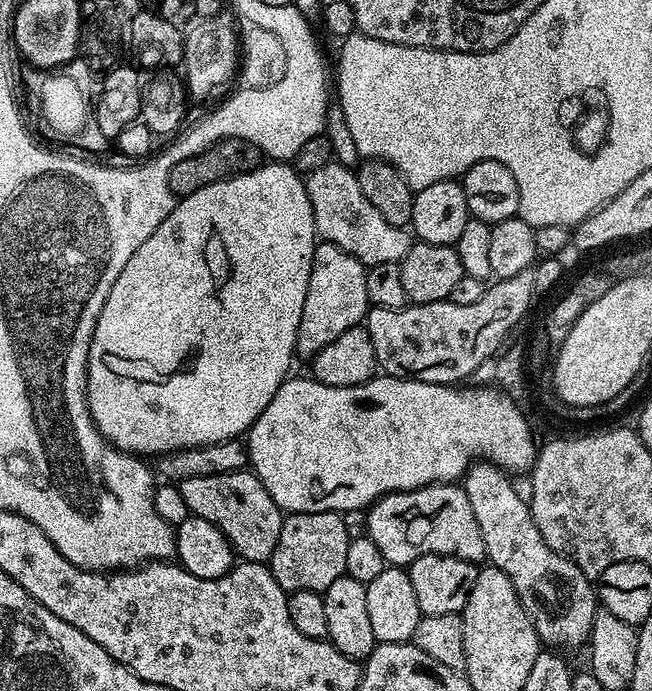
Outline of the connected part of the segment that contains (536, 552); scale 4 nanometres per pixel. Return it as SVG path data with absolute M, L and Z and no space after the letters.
M487 462L473 463L462 477L464 493L470 498L478 530L482 530L485 557L491 567L508 575L534 630L549 649L585 647L598 611L597 589L574 562L555 552L542 538L530 504L518 498L512 483L509 473Z

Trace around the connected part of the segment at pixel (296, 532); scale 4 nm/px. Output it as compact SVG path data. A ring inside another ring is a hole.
M293 512L285 515L278 534L278 546L270 561L272 576L286 593L298 590L324 593L339 576L346 573L346 546L350 539L348 524L339 512Z

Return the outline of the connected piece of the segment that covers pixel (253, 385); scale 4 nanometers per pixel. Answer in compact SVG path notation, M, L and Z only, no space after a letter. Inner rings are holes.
M264 162L252 172L228 176L222 182L202 186L198 190L194 190L194 194L179 197L172 208L172 213L162 222L162 226L158 226L158 230L154 230L154 234L150 234L150 238L146 238L146 242L142 242L142 246L138 246L138 250L134 250L130 262L126 262L126 266L122 266L122 274L118 274L118 282L114 282L114 286L110 286L110 294L106 294L102 314L98 314L98 322L94 326L94 334L90 342L90 354L88 355L88 409L92 415L92 421L96 424L96 429L103 434L104 439L113 448L119 448L121 452L130 452L137 458L149 458L148 456L159 458L165 456L167 452L181 452L184 448L201 448L202 446L210 446L218 442L243 437L258 418L258 414L262 414L262 410L266 410L266 406L270 406L270 398L274 398L274 394L278 391L280 385L289 379L291 372L288 371L291 370L292 360L294 361L296 356L296 335L298 334L298 326L302 322L302 306L306 302L306 286L310 286L312 259L318 243L316 227L314 226L314 210L310 206L310 198L308 197L308 185L305 177L303 175L299 176L291 168L292 166L288 162Z

